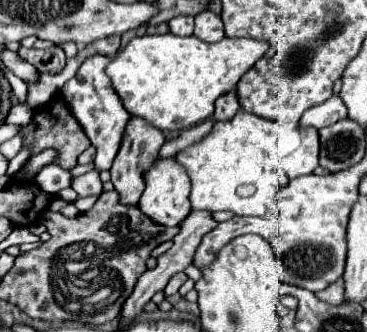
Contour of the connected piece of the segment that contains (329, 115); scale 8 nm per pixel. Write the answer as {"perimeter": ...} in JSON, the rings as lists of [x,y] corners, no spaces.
{"perimeter":[[[334,94],[330,100],[326,100],[324,104],[320,106],[314,106],[310,108],[308,112],[304,112],[304,116],[300,118],[300,128],[324,128],[324,126],[330,126],[330,124],[336,124],[338,120],[346,118],[346,108],[344,108],[344,102],[340,100],[338,94]]]}

